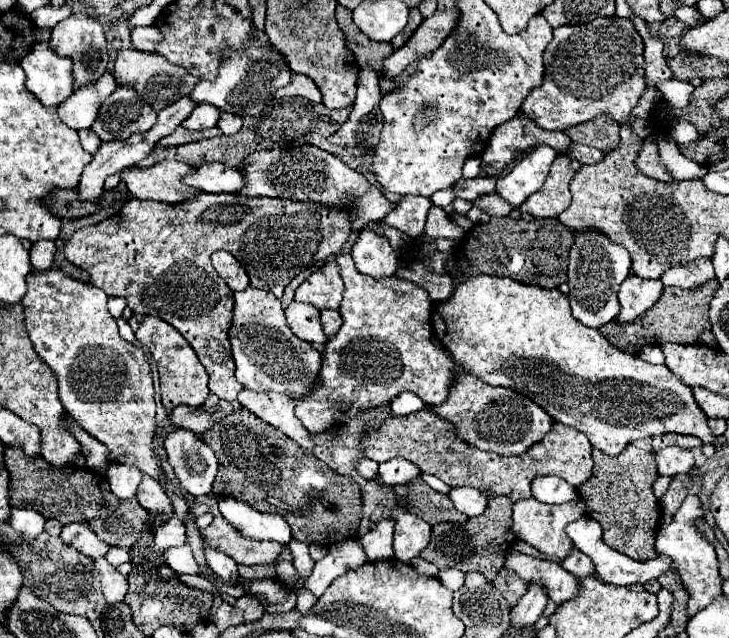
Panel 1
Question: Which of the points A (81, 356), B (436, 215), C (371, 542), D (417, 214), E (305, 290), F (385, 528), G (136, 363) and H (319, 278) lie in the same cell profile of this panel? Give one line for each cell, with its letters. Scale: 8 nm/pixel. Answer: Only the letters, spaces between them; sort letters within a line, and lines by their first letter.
A G
B
C F
D
E H

